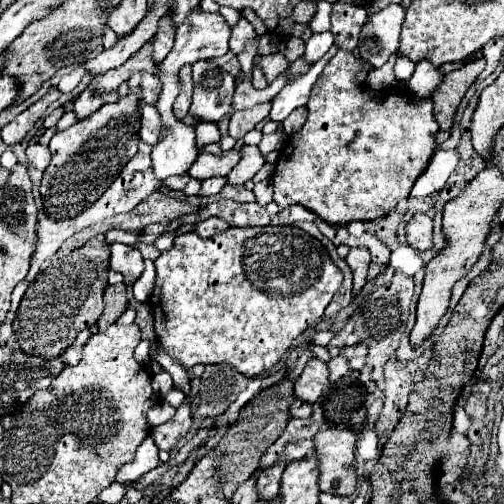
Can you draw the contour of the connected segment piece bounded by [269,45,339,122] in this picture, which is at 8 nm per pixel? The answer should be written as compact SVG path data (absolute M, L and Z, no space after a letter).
M333 45L319 62L315 62L315 64L311 66L311 70L309 70L307 74L299 76L299 80L295 80L295 82L288 82L283 87L283 90L272 99L272 108L269 118L271 118L273 122L283 122L295 108L307 104L309 92L311 92L311 88L313 88L317 76L321 74L321 70L325 68L327 62L329 62L338 50L339 48Z

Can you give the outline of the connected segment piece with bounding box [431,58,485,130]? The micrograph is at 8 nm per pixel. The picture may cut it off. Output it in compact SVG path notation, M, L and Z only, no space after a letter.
M483 58L467 62L459 70L447 74L445 80L441 82L443 86L439 86L433 92L431 98L435 102L435 120L439 122L441 130L451 130L453 116L457 112L457 106L459 106L461 98L465 96L469 86L477 80L477 76L483 72L483 68L485 68Z

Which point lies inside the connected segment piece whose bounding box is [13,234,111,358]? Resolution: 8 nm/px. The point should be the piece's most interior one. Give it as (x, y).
(68, 297)

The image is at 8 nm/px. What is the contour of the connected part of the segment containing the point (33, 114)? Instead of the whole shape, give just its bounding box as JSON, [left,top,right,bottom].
[1,88,61,144]

